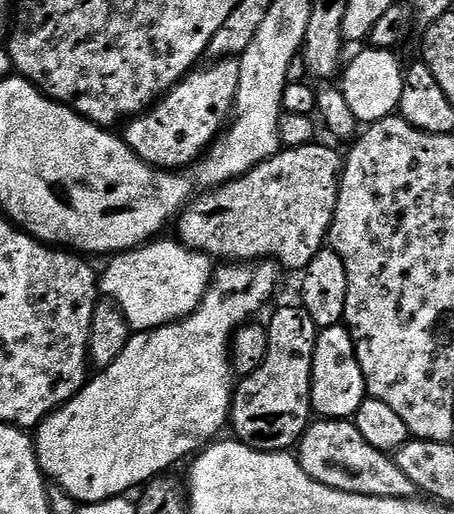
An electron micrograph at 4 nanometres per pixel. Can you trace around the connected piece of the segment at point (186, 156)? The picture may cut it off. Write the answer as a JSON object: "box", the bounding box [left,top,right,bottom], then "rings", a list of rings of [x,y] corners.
{"box":[122,58,240,169],"rings":[[[220,58],[212,62],[209,68],[204,67],[189,72],[151,108],[127,121],[123,129],[125,132],[122,132],[124,143],[153,168],[187,169],[212,147],[213,140],[229,123],[238,94],[240,61],[236,58]]]}

